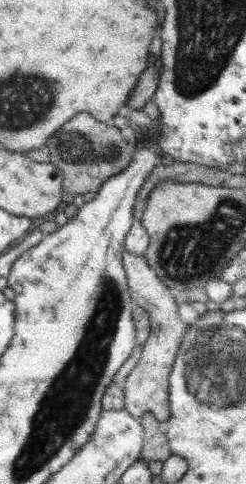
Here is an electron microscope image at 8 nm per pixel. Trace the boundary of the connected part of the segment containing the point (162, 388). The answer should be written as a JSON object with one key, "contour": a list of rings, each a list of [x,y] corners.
{"contour":[[[126,251],[124,265],[127,268],[135,303],[150,313],[150,321],[152,321],[151,339],[143,348],[143,356],[139,364],[123,383],[127,395],[127,411],[138,419],[142,419],[148,413],[154,413],[161,423],[167,423],[171,419],[173,405],[171,376],[175,371],[184,340],[188,336],[189,325],[180,315],[180,303],[175,297],[175,291],[164,283],[146,256]]]}

